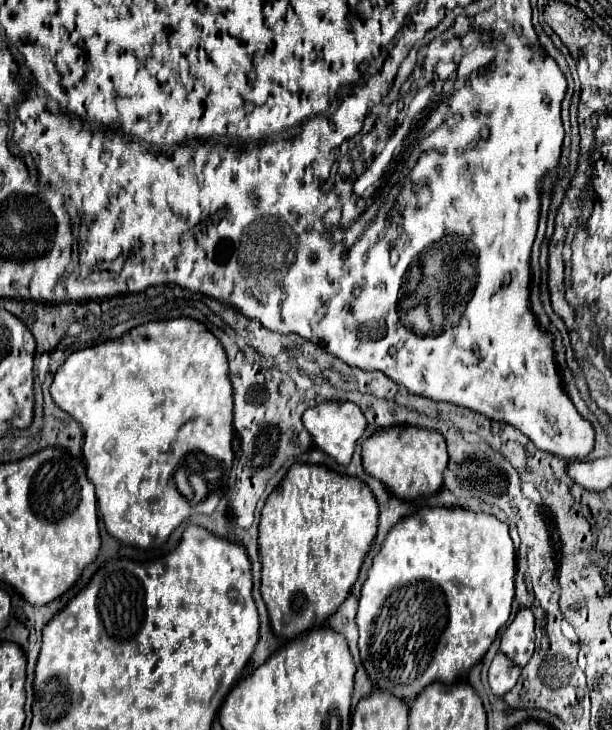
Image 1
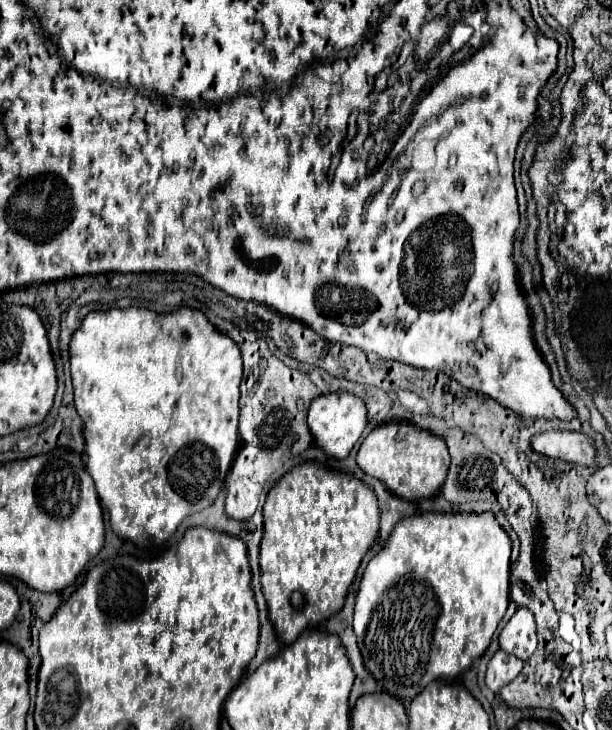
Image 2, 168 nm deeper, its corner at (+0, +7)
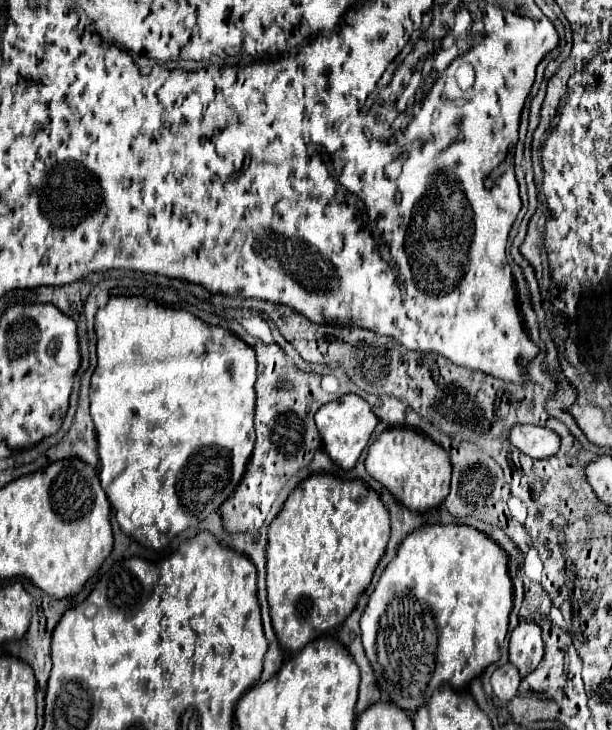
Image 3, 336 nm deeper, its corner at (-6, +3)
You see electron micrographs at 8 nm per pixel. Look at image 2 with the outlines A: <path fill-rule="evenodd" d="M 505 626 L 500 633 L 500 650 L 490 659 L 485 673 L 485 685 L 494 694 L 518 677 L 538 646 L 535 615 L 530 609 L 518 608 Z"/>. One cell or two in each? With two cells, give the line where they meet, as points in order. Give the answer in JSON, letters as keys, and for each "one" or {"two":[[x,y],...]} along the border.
{"A":{"two":[[500,650],[514,654],[525,661]]}}

